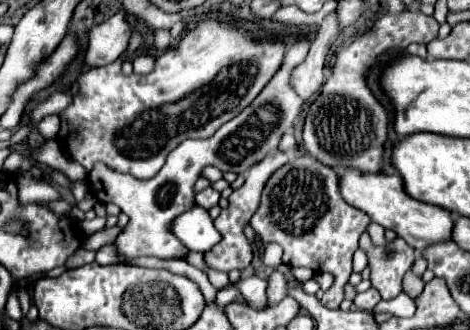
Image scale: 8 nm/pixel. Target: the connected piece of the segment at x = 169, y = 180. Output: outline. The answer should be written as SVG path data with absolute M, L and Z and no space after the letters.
M301 39L293 43L293 47L285 53L285 61L281 69L275 73L275 77L269 81L269 85L261 91L261 95L237 117L227 121L217 129L217 133L209 139L185 139L181 141L167 157L165 165L161 171L147 179L139 181L127 173L103 173L103 163L99 167L93 167L91 173L87 175L89 189L93 197L99 203L115 203L127 217L129 223L125 229L117 235L115 239L115 249L119 257L135 259L143 255L153 255L159 259L185 259L189 249L173 235L171 225L173 221L189 211L195 205L195 193L193 185L199 179L201 171L207 165L215 165L221 171L233 171L233 173L243 173L251 165L255 165L259 159L267 157L273 153L279 145L281 135L293 127L295 117L301 111L303 99L291 89L289 79L293 67L297 67L309 51L309 41Z

